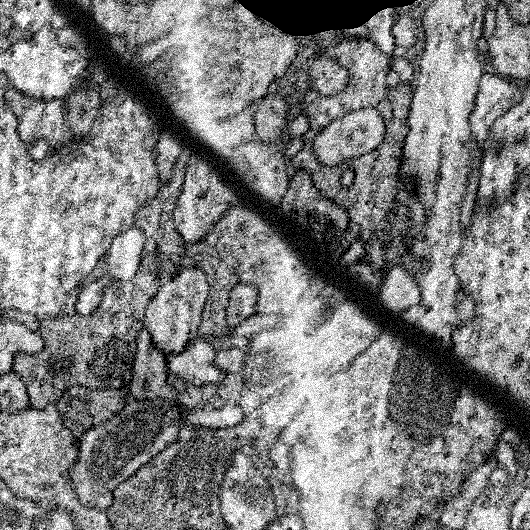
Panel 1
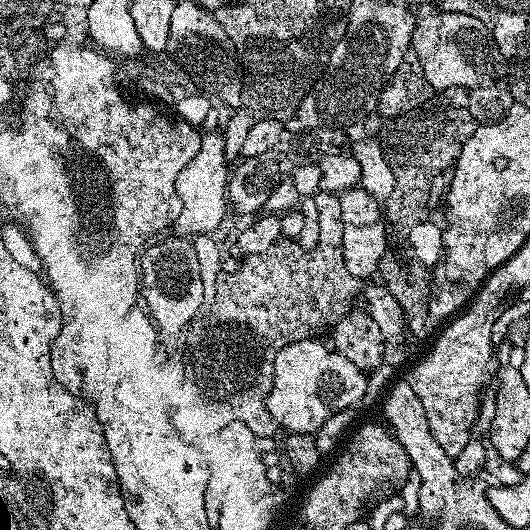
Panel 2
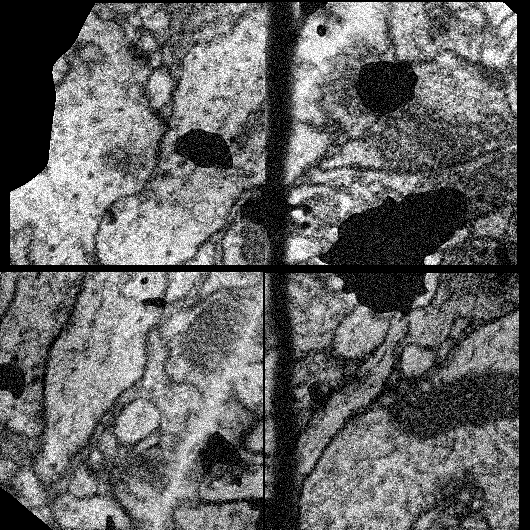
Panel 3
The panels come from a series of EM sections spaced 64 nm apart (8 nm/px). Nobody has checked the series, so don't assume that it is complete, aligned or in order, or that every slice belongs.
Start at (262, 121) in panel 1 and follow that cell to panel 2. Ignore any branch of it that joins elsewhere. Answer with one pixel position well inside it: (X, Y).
(303, 452)

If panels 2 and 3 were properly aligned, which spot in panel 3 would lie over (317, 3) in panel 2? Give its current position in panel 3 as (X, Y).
(493, 110)

